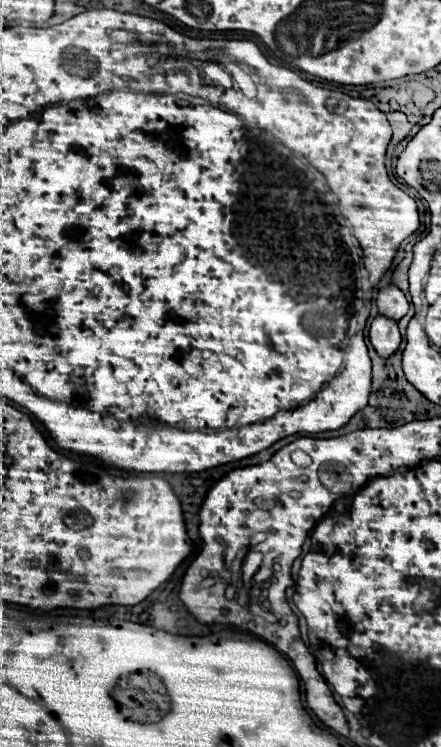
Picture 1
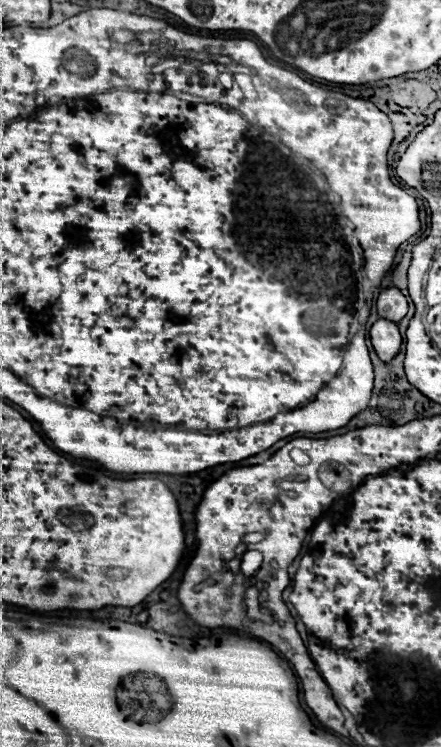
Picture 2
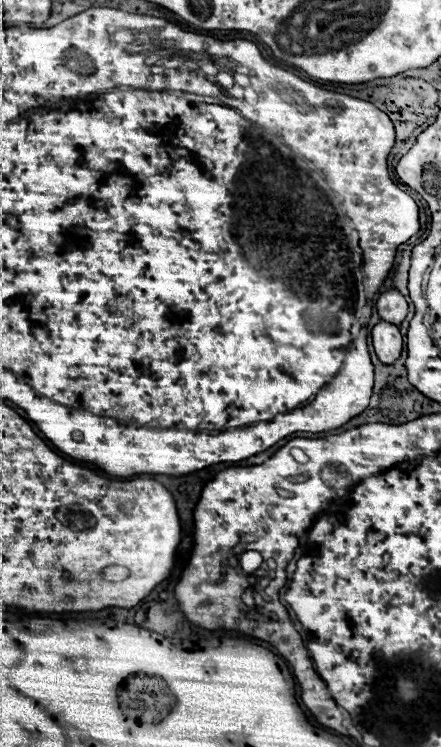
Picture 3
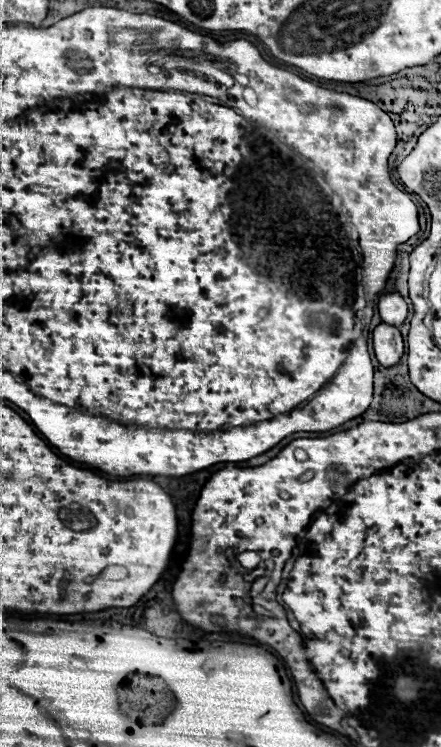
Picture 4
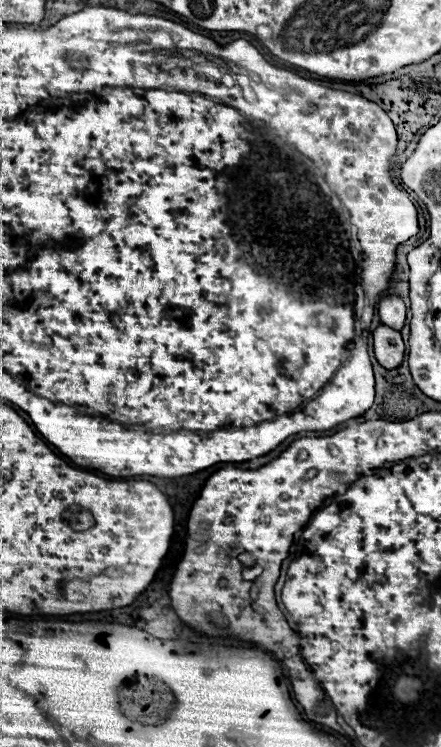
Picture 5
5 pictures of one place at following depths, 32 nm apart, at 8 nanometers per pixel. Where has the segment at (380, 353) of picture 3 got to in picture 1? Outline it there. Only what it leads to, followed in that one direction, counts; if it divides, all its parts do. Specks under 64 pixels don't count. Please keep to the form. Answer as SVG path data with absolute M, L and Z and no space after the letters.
M376 316L376 320L370 326L370 342L382 358L394 356L402 342L402 336L398 332L398 322L386 316Z

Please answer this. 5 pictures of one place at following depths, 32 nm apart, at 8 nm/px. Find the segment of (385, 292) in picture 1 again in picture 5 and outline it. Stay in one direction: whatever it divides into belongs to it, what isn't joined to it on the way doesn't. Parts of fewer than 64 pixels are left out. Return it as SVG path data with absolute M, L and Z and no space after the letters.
M386 296L380 300L378 306L378 314L380 314L380 322L394 328L394 330L402 330L404 328L404 320L406 320L406 306L402 302L402 298L398 296Z

